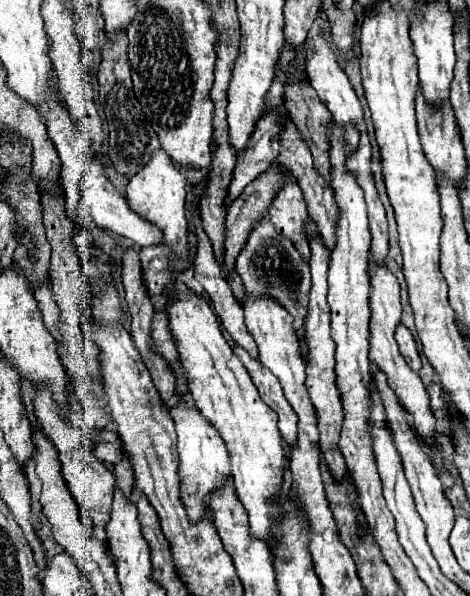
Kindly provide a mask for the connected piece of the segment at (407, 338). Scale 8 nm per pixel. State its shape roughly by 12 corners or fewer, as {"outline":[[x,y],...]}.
{"outline":[[397,326],[401,354],[413,372],[421,370],[417,342],[411,332]]}

